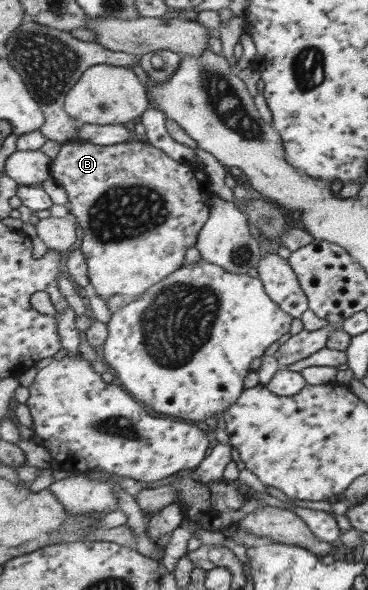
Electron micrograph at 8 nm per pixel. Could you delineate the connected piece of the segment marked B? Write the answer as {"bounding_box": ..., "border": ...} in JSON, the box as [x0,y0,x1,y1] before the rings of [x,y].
{"bounding_box":[51,140,213,301],"border":[[[73,140],[60,147],[59,153],[52,161],[51,171],[53,178],[69,194],[71,214],[75,216],[84,233],[80,249],[83,251],[88,262],[90,282],[95,288],[96,294],[105,300],[111,298],[111,296],[115,296],[115,294],[123,296],[126,301],[135,300],[141,295],[144,295],[154,284],[160,283],[175,271],[179,271],[186,262],[189,249],[196,246],[198,236],[211,215],[213,193],[209,185],[209,176],[194,164],[188,165],[177,162],[177,160],[171,160],[161,147],[152,146],[150,143],[137,141],[136,143],[101,146],[99,144],[93,144],[91,141]]]}

